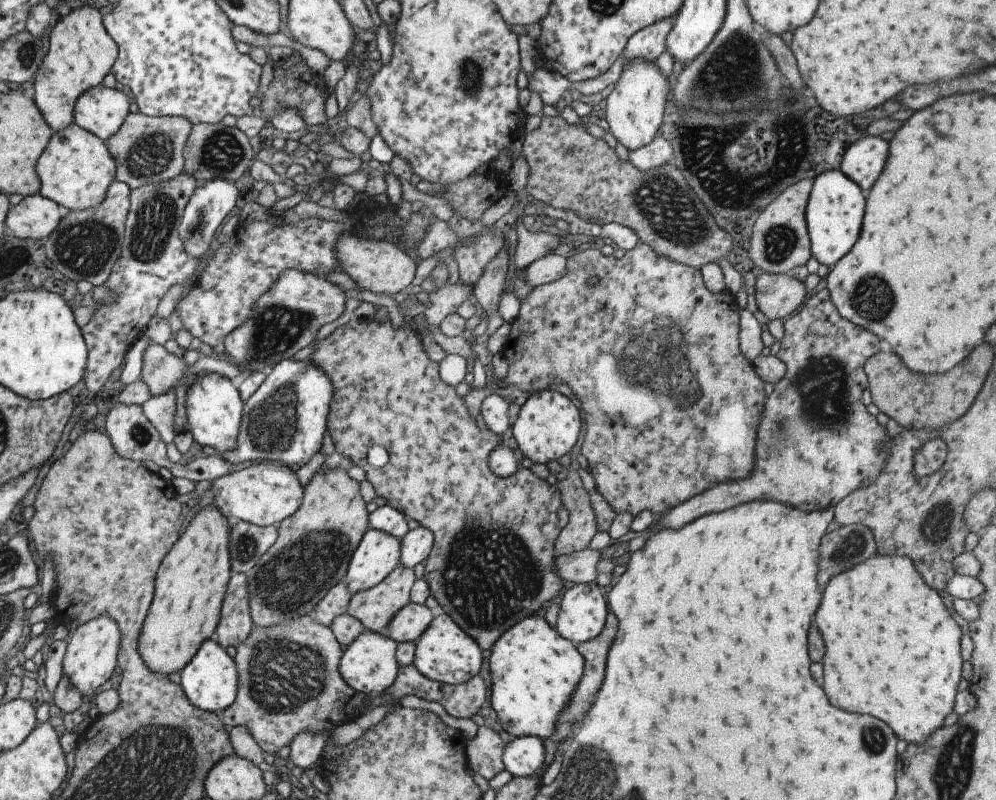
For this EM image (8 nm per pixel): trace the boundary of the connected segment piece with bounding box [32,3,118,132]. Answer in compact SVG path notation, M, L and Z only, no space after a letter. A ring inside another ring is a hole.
M80 3L78 6L75 5L74 9L67 9L66 14L56 22L50 30L46 56L42 58L41 68L37 70L37 76L33 82L32 97L32 101L41 111L47 126L53 132L65 129L73 122L77 98L81 96L83 91L99 85L103 76L109 72L117 55L117 45L104 29L102 16L96 7Z

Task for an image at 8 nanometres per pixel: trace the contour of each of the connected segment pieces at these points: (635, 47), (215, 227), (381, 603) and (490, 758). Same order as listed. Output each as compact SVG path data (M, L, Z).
M676 14L671 15L635 31L635 34L629 37L623 48L622 68L637 57L654 62L657 56L666 50L665 39L673 26L675 17Z
M215 177L197 184L184 208L178 226L178 235L186 253L195 258L204 258L211 239L216 236L226 218L234 212L241 202L242 195L234 181Z
M397 565L383 580L350 596L347 614L361 622L365 630L382 632L390 618L410 601L412 567Z
M485 726L479 727L475 737L466 742L466 764L490 781L498 772L504 770L501 758L504 746L498 732Z

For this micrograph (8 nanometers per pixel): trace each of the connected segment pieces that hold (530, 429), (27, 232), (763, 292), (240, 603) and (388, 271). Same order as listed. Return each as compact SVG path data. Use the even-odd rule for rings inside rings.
M545 389L531 393L519 407L511 433L517 448L525 458L537 464L557 460L569 452L577 440L581 428L581 416L567 397L555 390Z
M35 193L10 206L6 225L10 234L41 243L64 214L58 204Z
M761 272L756 278L754 291L756 305L769 321L774 318L781 320L795 312L806 298L803 282L790 274Z
M233 574L227 582L227 590L221 602L221 616L219 624L215 627L213 639L224 649L227 646L235 648L243 642L252 627L245 578L243 574Z
M341 233L334 244L336 261L353 282L362 290L391 294L409 287L417 261L408 257L397 245L387 239L372 239Z

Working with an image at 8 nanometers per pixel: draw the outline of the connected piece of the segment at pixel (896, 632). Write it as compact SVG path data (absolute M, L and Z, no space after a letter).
M879 553L866 558L863 562L858 562L855 566L851 566L849 570L833 576L827 586L823 588L823 598L821 604L813 616L813 624L819 628L821 636L823 636L823 644L825 644L825 654L823 654L823 692L827 694L831 706L847 710L847 712L865 712L871 714L879 720L883 720L899 738L903 738L908 744L915 743L922 745L927 737L935 734L936 730L941 727L943 718L951 712L953 706L953 698L957 694L957 684L959 684L959 674L961 674L961 656L959 656L959 640L961 640L961 630L955 620L951 618L951 614L947 612L947 608L943 606L943 602L937 594L936 590L931 590L921 578L919 571L915 568L910 558Z

